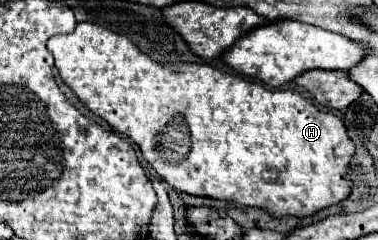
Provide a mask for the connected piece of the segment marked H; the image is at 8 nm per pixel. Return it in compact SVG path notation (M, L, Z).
M78 23L76 29L68 35L56 35L50 37L48 41L48 51L54 55L56 59L56 67L60 77L64 79L64 83L80 97L80 101L94 111L96 115L100 115L116 133L122 133L126 137L130 137L140 149L142 155L146 159L146 163L150 163L150 167L156 171L158 177L162 177L164 181L168 181L178 193L190 193L190 195L202 195L202 197L212 197L212 199L228 199L228 201L236 201L242 205L252 205L252 207L262 207L272 215L294 215L294 217L306 217L316 213L318 209L330 207L340 203L342 199L346 199L350 195L350 181L346 179L346 167L350 165L352 153L354 153L354 143L350 141L350 137L346 135L346 127L344 123L328 111L320 111L314 103L310 103L306 97L302 97L302 93L298 93L296 89L278 89L278 91L270 91L268 87L238 77L238 75L230 75L220 71L218 67L206 65L206 63L158 63L152 57L148 57L146 53L142 53L138 49L138 45L134 41L130 41L126 35L114 33L98 23Z

